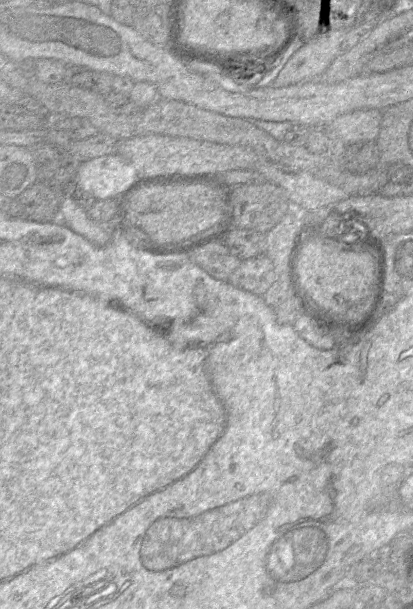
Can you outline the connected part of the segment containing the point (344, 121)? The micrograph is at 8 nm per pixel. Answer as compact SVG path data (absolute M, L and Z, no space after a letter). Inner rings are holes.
M360 109L336 117L331 126L338 138L347 143L376 141L382 122L382 111Z

